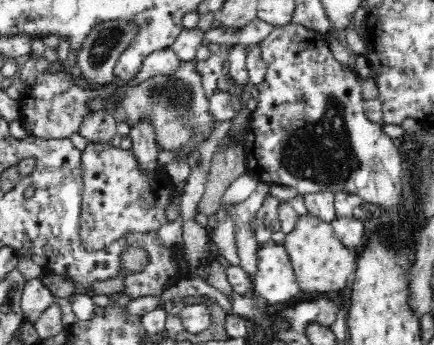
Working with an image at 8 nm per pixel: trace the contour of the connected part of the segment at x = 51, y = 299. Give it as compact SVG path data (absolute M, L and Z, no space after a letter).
M39 278L26 281L26 287L21 295L24 320L31 324L36 323L40 316L57 302L56 297Z

